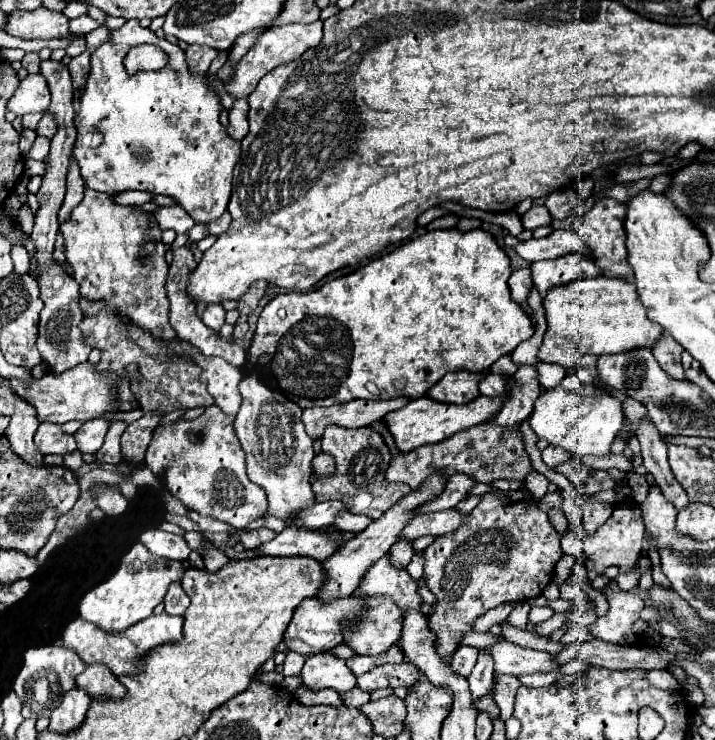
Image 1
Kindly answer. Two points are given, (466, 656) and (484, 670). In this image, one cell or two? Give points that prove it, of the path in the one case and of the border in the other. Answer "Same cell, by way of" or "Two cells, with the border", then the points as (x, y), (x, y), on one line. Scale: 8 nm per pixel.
Two cells, with the border (467, 677), (469, 677), (471, 671), (474, 669), (475, 663), (477, 662), (479, 651)

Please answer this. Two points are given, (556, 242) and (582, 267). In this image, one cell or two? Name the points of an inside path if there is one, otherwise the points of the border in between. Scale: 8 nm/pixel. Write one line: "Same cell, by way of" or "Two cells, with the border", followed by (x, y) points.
Two cells, with the border (532, 263), (540, 260), (559, 258), (560, 256), (565, 256), (566, 254), (573, 254), (574, 252), (579, 252), (584, 256), (591, 257)

